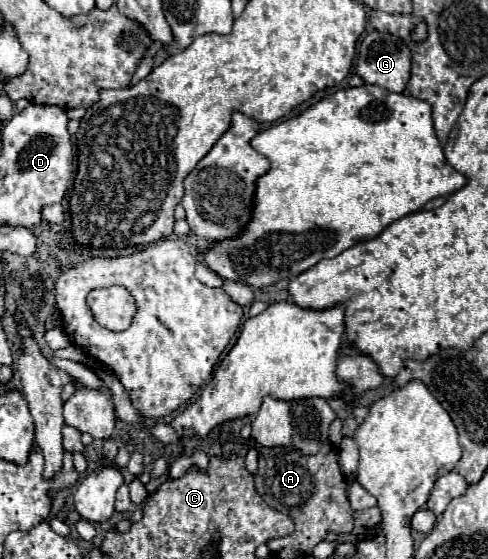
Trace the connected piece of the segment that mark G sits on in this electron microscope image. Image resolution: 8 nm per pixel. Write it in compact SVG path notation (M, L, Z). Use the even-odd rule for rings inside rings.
M372 31L368 33L360 47L358 47L358 63L356 63L356 73L366 81L366 83L374 83L380 85L388 91L394 93L402 93L410 81L410 63L412 63L412 53L408 49L408 45L390 33L380 33L380 31Z

